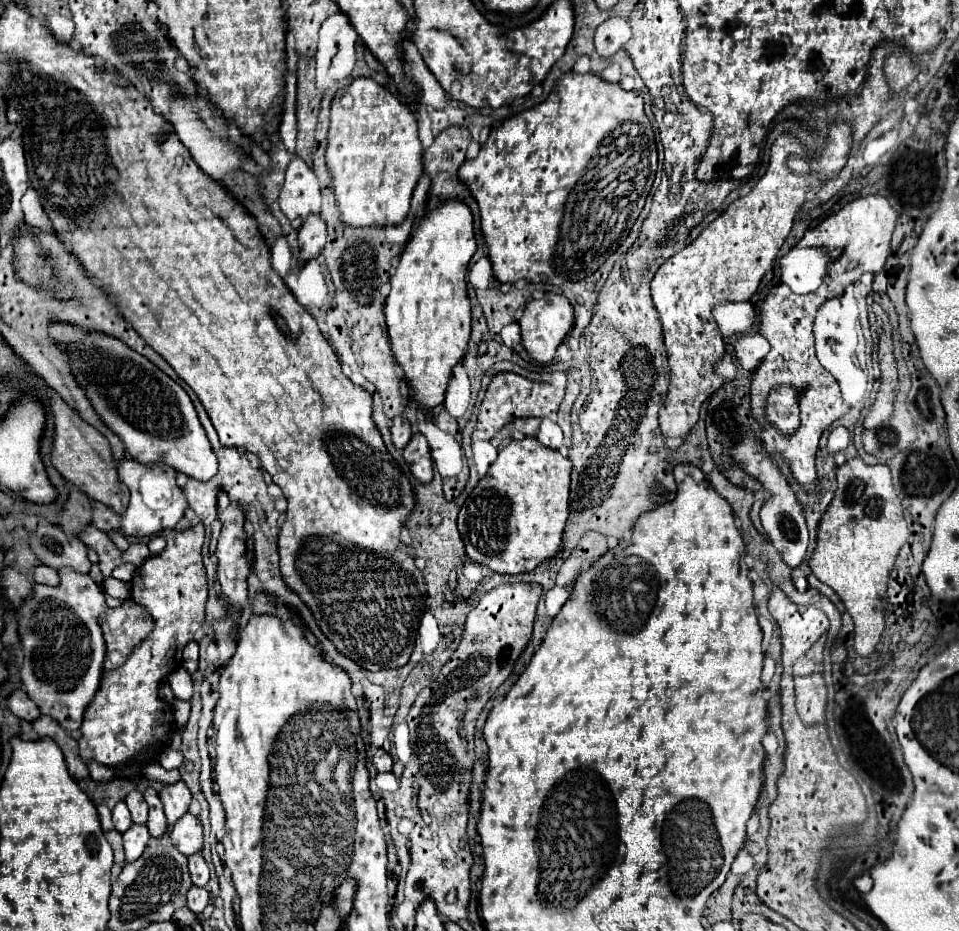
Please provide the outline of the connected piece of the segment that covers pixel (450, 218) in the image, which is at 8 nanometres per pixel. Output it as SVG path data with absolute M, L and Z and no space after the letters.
M447 201L443 205L433 205L419 219L417 231L403 249L395 275L391 277L391 293L385 303L387 333L397 365L409 385L409 401L417 409L431 413L435 407L443 405L453 367L465 357L465 349L471 335L471 307L467 297L467 265L477 251L473 235L473 217L467 205L461 201Z

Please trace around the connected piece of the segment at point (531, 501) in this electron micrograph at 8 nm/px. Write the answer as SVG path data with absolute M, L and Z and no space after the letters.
M535 437L511 441L467 495L457 527L467 555L495 573L533 571L541 561L557 555L569 517L571 461L541 445Z

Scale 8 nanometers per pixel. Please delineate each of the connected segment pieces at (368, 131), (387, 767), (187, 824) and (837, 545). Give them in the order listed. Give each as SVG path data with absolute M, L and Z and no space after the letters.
M357 77L349 85L341 87L331 103L331 127L327 145L327 165L333 173L335 197L339 203L341 217L351 227L369 225L397 225L409 213L411 193L423 175L421 143L417 137L415 115L409 113L407 105L399 101L387 87L379 85L369 77Z
M377 749L377 753L373 755L373 765L377 771L391 771L393 767L393 759L389 753L385 753L383 749Z
M187 813L171 827L171 841L187 857L201 851L203 847L203 827L197 817Z
M855 457L837 469L837 491L819 521L817 545L809 559L813 575L829 585L843 601L855 623L853 649L857 655L869 655L885 629L883 605L887 579L899 549L909 537L901 501L891 483L887 465L867 465Z

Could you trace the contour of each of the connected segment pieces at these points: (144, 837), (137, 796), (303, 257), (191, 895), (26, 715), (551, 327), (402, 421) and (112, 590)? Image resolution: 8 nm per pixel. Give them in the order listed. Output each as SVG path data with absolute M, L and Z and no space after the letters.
M131 825L125 833L123 833L123 847L125 847L125 861L133 863L137 861L149 841L149 831L147 825Z
M131 791L125 799L129 811L131 811L131 819L133 823L147 823L147 803L143 799L143 795L139 791Z
M309 215L303 227L299 229L299 265L305 265L313 257L317 257L325 247L325 239L325 221L319 215Z
M191 887L187 893L187 907L193 913L201 913L209 905L209 893L205 887Z
M17 689L9 699L9 709L15 717L23 719L23 721L37 721L37 717L41 715L41 711L37 709L37 705L27 697L27 693L23 689Z
M547 293L543 299L533 299L525 305L523 315L519 319L519 327L521 327L525 351L539 363L551 363L559 343L565 339L565 335L573 327L573 307L563 295Z
M395 417L391 423L391 439L395 449L403 449L409 443L411 435L413 435L411 423L405 417Z
M107 577L107 579L105 579L105 591L107 591L111 597L115 597L115 599L121 599L121 601L127 601L127 599L129 599L129 589L127 589L127 585L125 585L123 581L113 579L113 577Z

